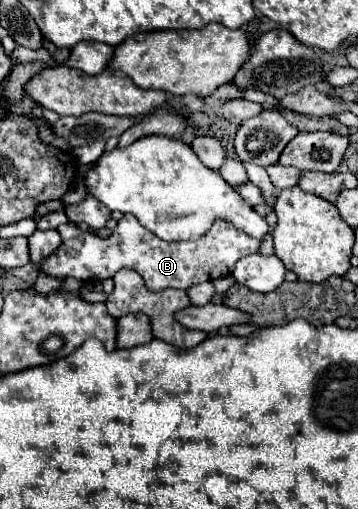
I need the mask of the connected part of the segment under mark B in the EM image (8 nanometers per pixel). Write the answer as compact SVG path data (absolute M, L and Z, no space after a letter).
M123 214L107 240L91 232L79 230L71 222L61 224L57 232L61 234L63 242L57 252L49 254L45 262L37 266L37 272L59 280L77 278L81 282L103 282L105 278L113 278L115 272L119 272L121 268L131 268L143 276L149 290L187 290L189 286L227 276L233 272L237 260L255 254L261 248L259 240L229 226L227 222L215 222L209 234L205 234L205 238L199 238L197 242L165 242L153 232L145 230L131 214Z

